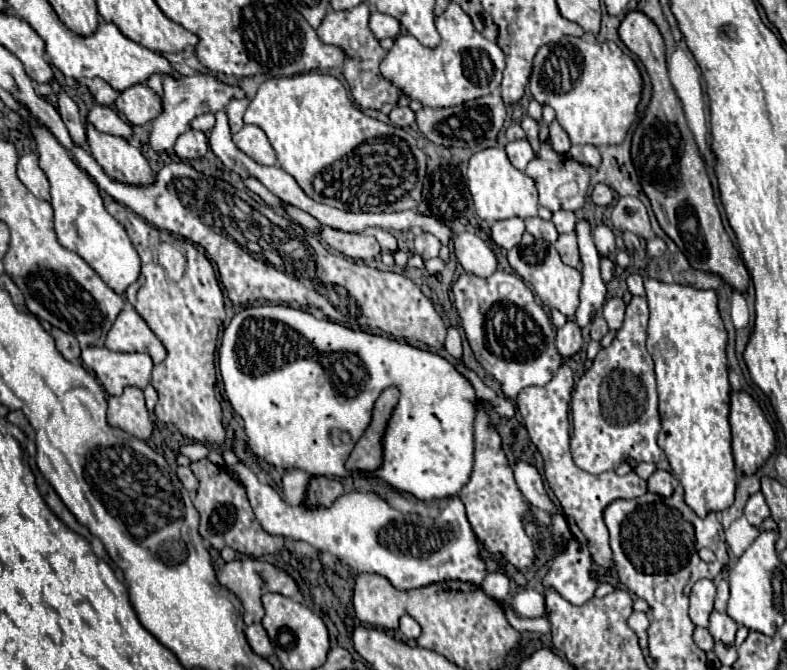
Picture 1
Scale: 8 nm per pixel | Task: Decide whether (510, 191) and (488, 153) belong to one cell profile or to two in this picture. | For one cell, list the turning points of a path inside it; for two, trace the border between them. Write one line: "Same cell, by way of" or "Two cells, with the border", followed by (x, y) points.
Same cell, by way of (494, 172)

